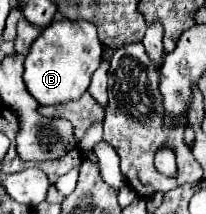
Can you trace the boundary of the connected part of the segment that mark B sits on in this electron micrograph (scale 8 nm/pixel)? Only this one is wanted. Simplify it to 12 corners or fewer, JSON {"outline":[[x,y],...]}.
{"outline":[[54,21],[32,43],[24,83],[40,105],[86,93],[102,61],[96,25]]}

